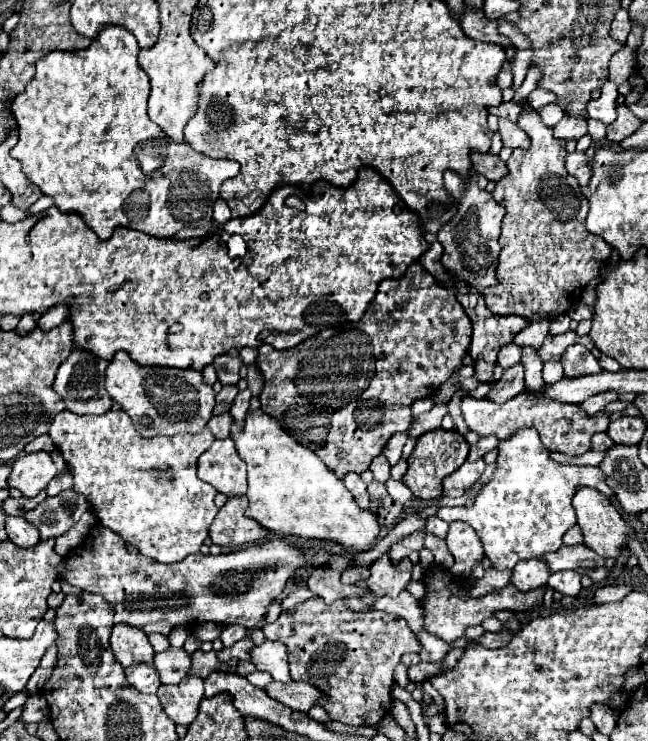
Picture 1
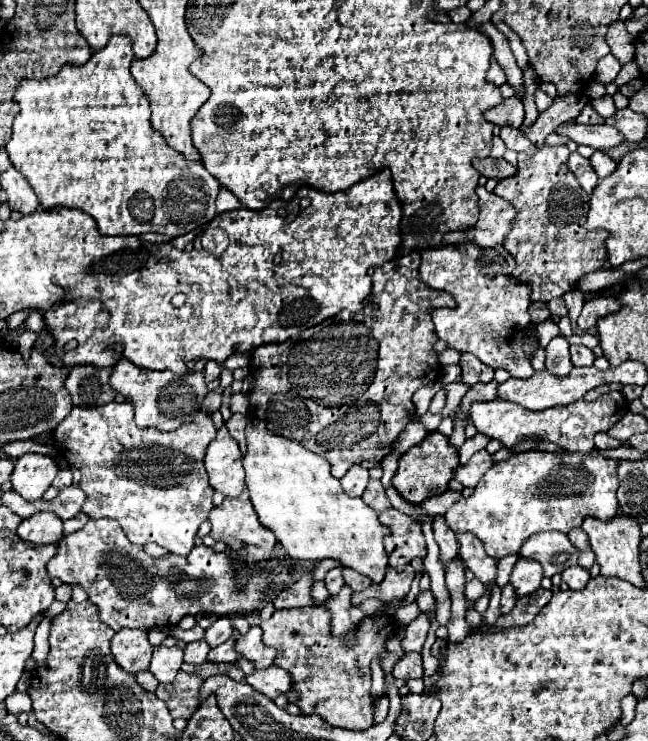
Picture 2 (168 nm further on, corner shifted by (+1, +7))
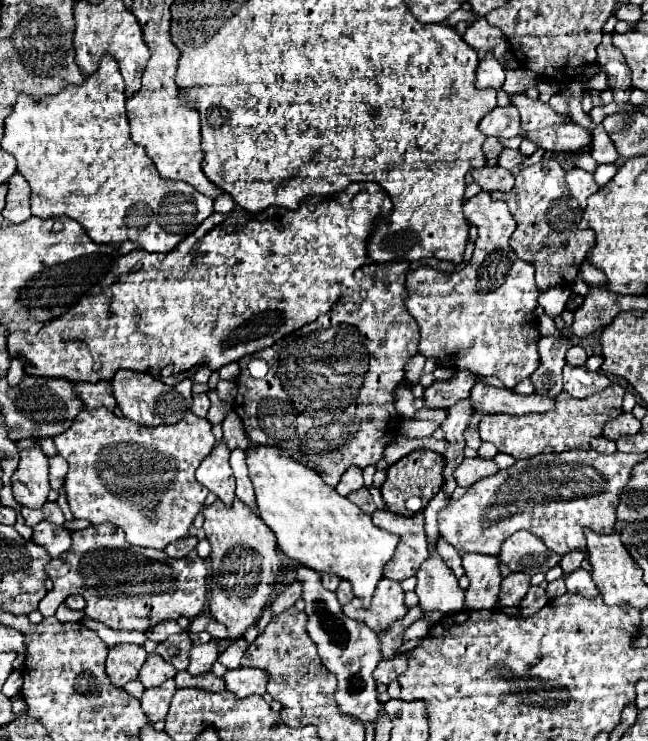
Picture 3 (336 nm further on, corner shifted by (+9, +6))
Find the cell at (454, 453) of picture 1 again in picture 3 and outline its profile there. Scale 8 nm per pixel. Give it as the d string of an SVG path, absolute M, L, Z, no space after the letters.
M413 450L411 454L407 454L405 458L401 458L399 462L391 464L387 468L387 478L381 486L381 494L383 500L387 504L387 508L395 514L409 514L405 502L411 496L419 496L423 500L423 504L427 506L427 502L437 494L437 490L443 484L443 468L445 468L445 458L433 450Z

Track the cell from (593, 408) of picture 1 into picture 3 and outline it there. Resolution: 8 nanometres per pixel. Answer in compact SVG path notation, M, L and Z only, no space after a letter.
M569 364L563 368L563 390L579 400L601 392L609 386L609 382L611 380L603 372L589 372L583 366L575 368Z

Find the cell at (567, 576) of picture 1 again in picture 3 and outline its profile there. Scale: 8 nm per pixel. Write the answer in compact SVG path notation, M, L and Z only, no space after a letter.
M583 568L563 576L565 584L567 584L567 590L573 592L573 594L581 594L581 596L587 596L587 598L593 598L597 596L597 586L593 584L591 580L591 574L589 572L583 572Z

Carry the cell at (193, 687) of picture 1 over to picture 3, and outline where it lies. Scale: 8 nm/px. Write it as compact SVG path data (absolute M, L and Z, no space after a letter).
M167 680L165 684L157 686L157 688L149 688L143 698L141 698L141 708L145 708L145 714L149 716L151 722L157 722L157 720L163 720L169 712L169 704L171 704L171 698L175 694L177 686L175 686L175 680Z

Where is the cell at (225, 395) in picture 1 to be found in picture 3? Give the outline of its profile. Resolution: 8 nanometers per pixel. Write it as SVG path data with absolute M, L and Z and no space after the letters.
M195 394L195 396L193 396L193 406L191 406L191 410L193 410L197 416L207 416L209 406L211 406L211 402L209 402L207 394Z

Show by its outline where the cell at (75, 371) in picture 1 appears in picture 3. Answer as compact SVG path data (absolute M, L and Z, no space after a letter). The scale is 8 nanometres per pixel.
M99 380L97 384L73 384L77 398L83 402L83 410L93 410L99 406L107 406L109 410L115 408L113 388L107 380Z

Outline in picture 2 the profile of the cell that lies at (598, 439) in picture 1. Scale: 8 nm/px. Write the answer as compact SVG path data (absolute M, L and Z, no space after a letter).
M597 433L595 435L595 447L597 449L615 449L615 447L621 447L623 443L621 441L617 441L617 439L613 439L613 437L609 437L607 433Z

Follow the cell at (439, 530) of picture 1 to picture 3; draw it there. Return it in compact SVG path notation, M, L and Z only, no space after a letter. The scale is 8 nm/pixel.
M439 540L437 542L437 552L441 554L441 558L445 560L445 564L453 570L453 574L457 576L457 578L461 578L463 576L463 566L461 566L461 554L449 544L449 542L445 542L445 540Z

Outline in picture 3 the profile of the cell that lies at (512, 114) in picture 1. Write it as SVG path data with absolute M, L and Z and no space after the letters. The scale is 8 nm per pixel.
M503 106L503 108L493 108L481 122L479 122L479 130L485 136L495 136L495 138L513 138L517 134L521 134L519 128L519 116L517 116L517 108L515 106Z

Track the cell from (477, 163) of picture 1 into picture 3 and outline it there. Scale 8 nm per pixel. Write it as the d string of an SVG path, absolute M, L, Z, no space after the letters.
M499 164L477 168L471 172L471 176L485 192L493 192L493 190L511 192L511 188L513 188L513 174L505 168L501 168Z

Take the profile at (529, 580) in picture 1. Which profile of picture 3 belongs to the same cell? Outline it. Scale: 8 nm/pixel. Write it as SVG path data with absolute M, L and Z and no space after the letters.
M511 572L507 578L503 578L501 592L499 592L499 604L517 606L531 586L529 580L531 580L531 576L527 572Z

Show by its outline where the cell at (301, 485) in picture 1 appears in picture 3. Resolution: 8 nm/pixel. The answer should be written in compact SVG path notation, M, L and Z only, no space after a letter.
M249 446L245 450L245 454L247 454L249 478L251 478L253 488L255 488L257 516L273 530L279 550L287 558L291 558L303 566L309 566L315 572L329 572L329 574L337 574L339 578L349 580L353 584L355 596L359 596L363 600L363 606L367 608L377 582L383 578L383 566L391 560L399 538L391 532L377 528L371 522L369 514L361 512L361 508L357 508L351 500L339 496L335 492L335 488L329 488L313 468L309 468L309 466L289 458L289 456L283 456L279 448L275 448L275 446L253 448L253 446Z

